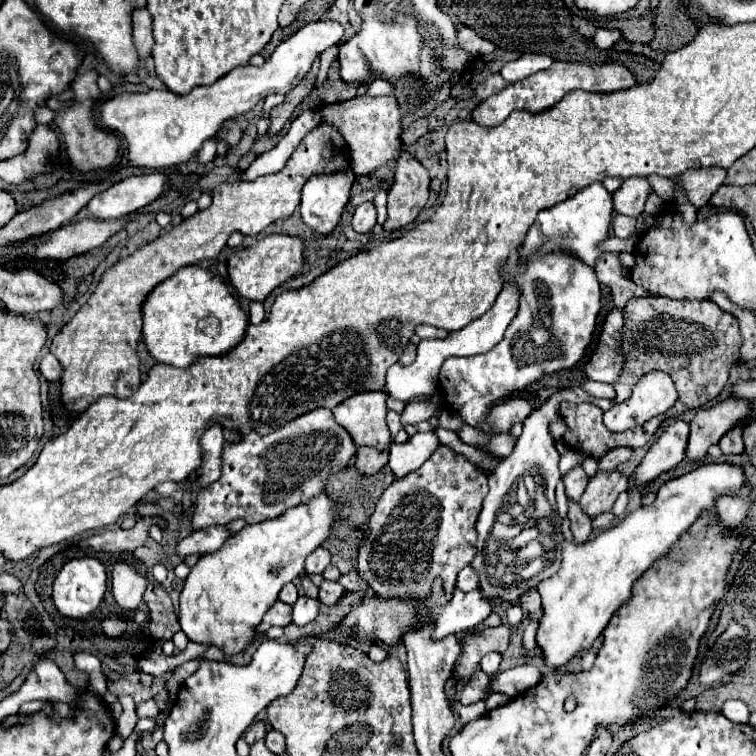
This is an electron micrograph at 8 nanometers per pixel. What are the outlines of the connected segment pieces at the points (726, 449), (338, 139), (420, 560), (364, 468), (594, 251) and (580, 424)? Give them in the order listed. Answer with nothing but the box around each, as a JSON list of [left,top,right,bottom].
[[718,426,744,454],[50,124,350,416],[358,446,488,598],[356,448,388,476],[520,182,614,268],[560,402,658,460]]

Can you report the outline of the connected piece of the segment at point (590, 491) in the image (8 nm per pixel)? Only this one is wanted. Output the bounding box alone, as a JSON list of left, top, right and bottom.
[580,470,628,518]

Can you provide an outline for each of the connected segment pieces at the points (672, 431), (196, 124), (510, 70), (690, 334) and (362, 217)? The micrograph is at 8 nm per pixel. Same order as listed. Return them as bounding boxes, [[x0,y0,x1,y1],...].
[[634,419,688,486],[100,20,344,168],[500,54,554,84],[616,296,742,416],[352,202,376,234]]

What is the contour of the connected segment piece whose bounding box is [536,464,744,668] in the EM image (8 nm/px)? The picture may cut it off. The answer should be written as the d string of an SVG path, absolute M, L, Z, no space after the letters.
M704 464L680 478L672 478L664 482L656 494L654 504L642 506L630 512L622 522L618 522L614 528L600 532L594 540L588 540L586 544L580 544L580 546L572 542L564 542L562 568L552 578L542 580L538 584L538 594L542 596L542 618L536 632L536 646L542 650L544 664L548 668L560 668L560 666L566 666L582 650L592 648L596 638L604 632L612 614L622 604L628 602L634 582L652 566L652 562L668 554L668 550L680 540L680 536L696 522L696 518L704 510L714 512L718 496L728 494L728 492L738 492L740 486L744 486L744 472L740 466Z

